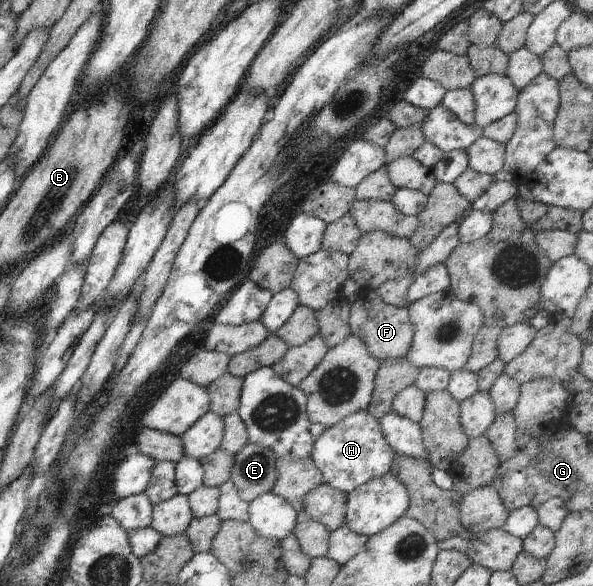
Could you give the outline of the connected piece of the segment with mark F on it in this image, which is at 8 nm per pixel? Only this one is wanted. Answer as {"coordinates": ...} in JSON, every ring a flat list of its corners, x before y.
{"coordinates":[[371,291,351,304,350,328,352,335,363,342,369,355,379,362,407,357,414,338,408,310,405,307,387,305]]}

